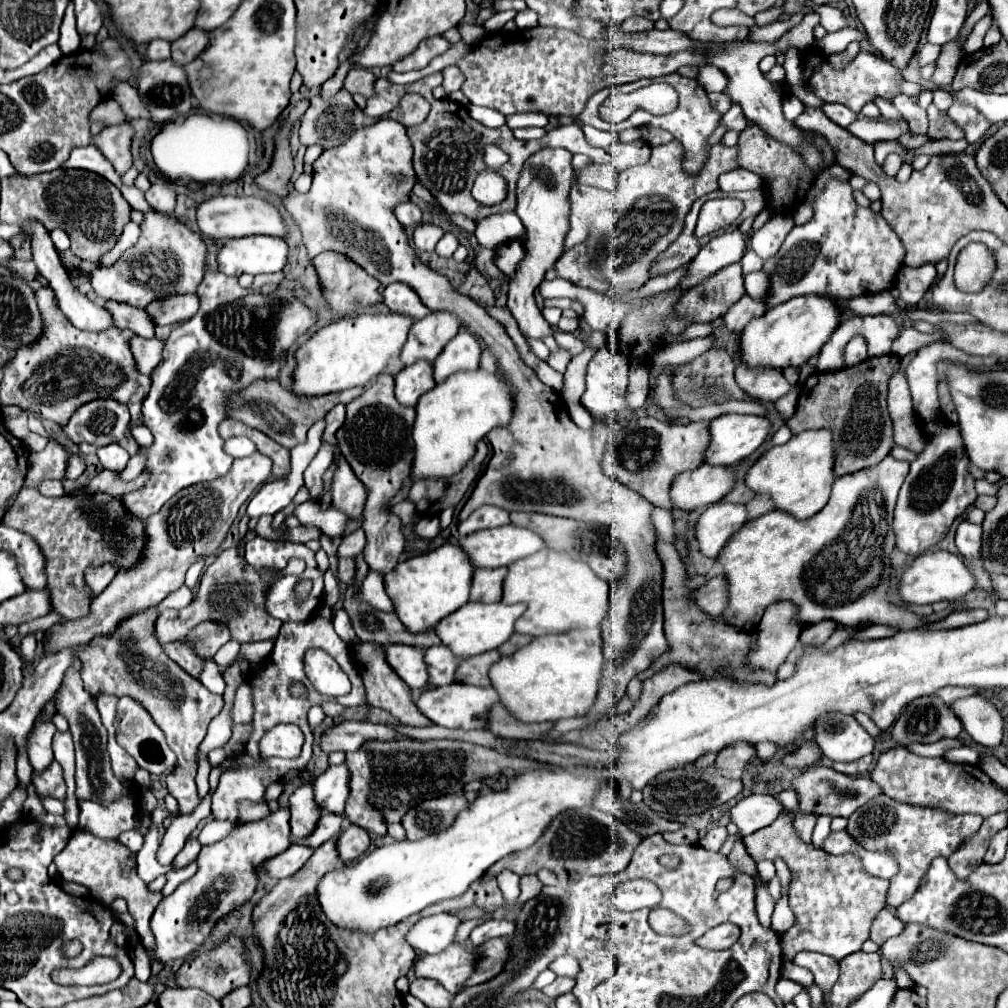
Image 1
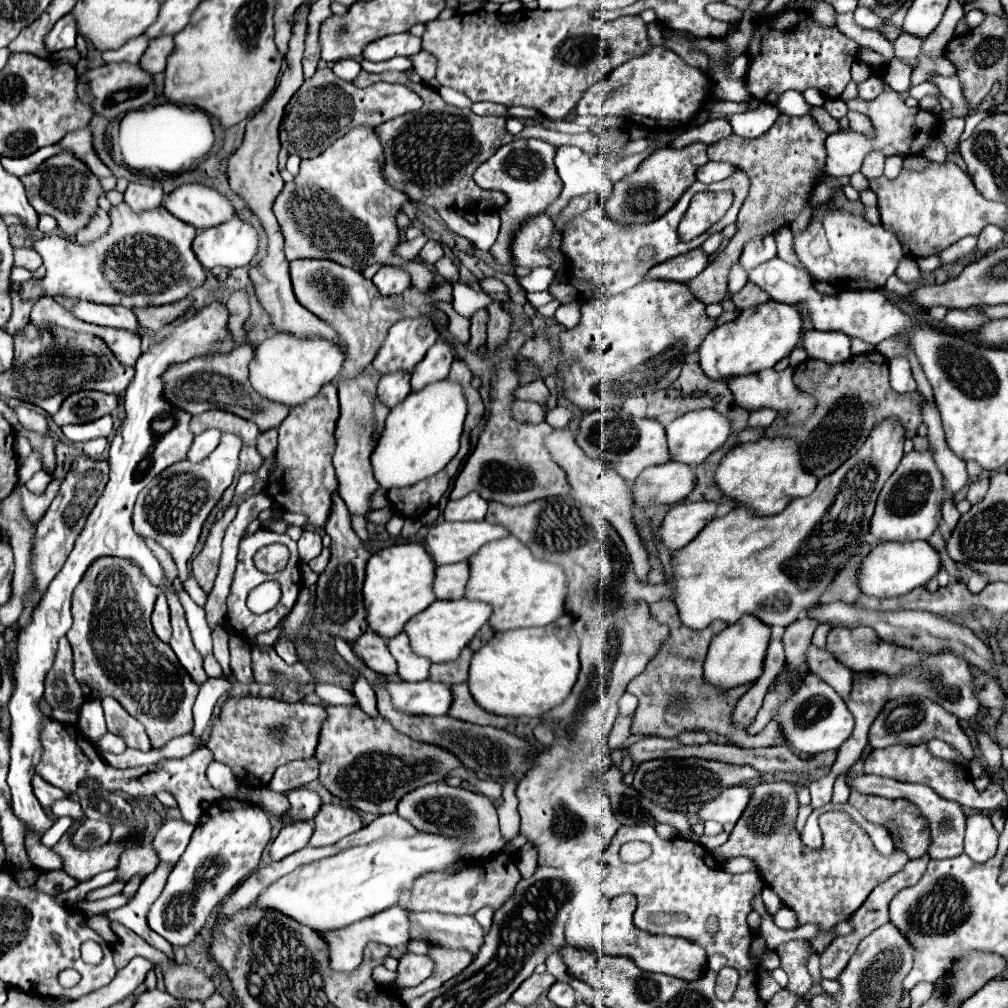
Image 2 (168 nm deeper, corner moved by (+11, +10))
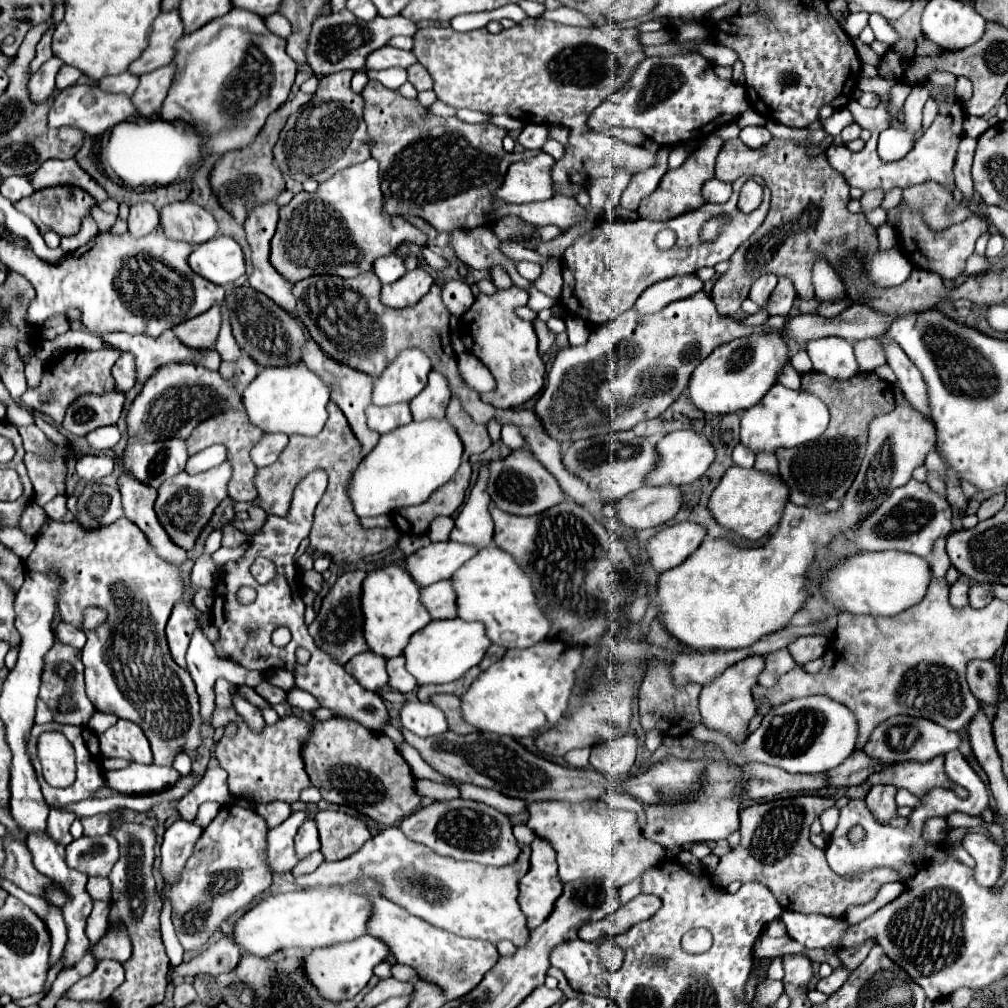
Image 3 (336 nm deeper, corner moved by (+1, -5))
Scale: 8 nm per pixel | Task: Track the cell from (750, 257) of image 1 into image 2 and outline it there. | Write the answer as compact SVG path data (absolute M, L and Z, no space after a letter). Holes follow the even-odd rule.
M737 260L737 262L733 264L731 272L729 272L729 292L731 292L731 294L739 292L739 290L745 286L745 282L747 282L747 274L743 272L743 268L741 268L741 264L739 264L739 260Z

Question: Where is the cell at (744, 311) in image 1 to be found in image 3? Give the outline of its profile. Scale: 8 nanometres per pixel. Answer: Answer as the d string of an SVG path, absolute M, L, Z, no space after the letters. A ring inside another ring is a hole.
M779 277L779 283L765 309L769 315L787 315L795 299L797 299L797 291L793 287L793 281L789 277Z

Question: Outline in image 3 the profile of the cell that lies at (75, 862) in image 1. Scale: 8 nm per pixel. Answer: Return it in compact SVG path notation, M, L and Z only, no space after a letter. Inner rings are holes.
M89 877L87 891L95 901L109 903L109 899L111 899L111 883L107 883L107 879L103 879L103 877Z

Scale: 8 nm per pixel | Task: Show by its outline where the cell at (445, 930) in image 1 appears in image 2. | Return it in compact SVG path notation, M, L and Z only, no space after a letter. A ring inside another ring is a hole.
M393 906L389 910L383 910L375 916L369 916L367 920L355 922L343 930L333 930L333 932L325 932L323 938L329 944L329 958L331 958L331 968L339 970L339 972L349 972L353 968L357 968L361 964L363 958L363 948L367 942L381 942L389 948L397 948L397 946L405 946L409 942L409 910L401 908L401 906Z

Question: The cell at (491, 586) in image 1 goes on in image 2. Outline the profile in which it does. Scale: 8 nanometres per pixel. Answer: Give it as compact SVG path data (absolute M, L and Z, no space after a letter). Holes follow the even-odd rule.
M467 562L437 566L437 576L435 576L435 584L433 584L435 596L439 600L463 598L467 580L469 580L469 564Z

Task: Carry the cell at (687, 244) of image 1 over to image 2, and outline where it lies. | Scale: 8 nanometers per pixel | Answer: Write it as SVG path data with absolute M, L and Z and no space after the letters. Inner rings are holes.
M736 168L731 178L723 180L723 182L712 184L712 190L713 188L715 192L733 190L733 204L719 222L696 237L695 240L691 240L691 242L681 242L681 240L679 240L679 236L677 236L677 224L679 224L679 220L683 218L683 214L685 214L689 207L693 194L709 190L708 185L701 184L699 181L696 181L695 184L691 184L691 186L685 190L685 194L679 198L679 202L677 202L665 216L661 216L659 220L655 220L655 222L651 222L651 224L641 224L641 226L631 224L631 226L623 226L623 224L615 224L613 220L609 220L607 216L603 216L603 210L591 208L591 210L583 212L583 214L577 216L575 222L563 232L563 250L565 250L565 254L569 256L569 266L567 266L569 272L575 274L577 278L591 280L591 282L597 286L599 296L613 296L613 294L619 294L619 292L623 292L623 290L627 290L627 288L639 284L639 282L645 278L645 274L647 274L655 264L665 262L665 260L669 260L669 258L673 258L673 256L685 254L685 252L689 252L689 250L701 246L701 244L709 238L709 234L722 231L723 228L729 224L733 224L733 222L737 220L741 204L743 204L743 200L747 198L747 190L749 190L749 180L747 180L747 176L741 172L740 168ZM645 246L653 248L653 252L655 252L649 260L641 260L641 258L639 258L639 252L641 252L641 248L645 248Z

